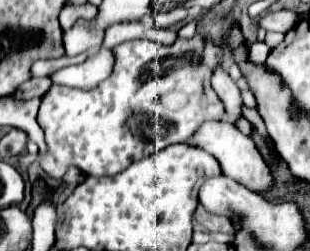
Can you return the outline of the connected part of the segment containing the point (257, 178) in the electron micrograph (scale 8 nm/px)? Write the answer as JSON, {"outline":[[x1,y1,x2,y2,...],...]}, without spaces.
{"outline":[[208,121,208,123,204,123,198,129,198,133,194,133,194,137,190,139,190,143,198,145,204,151,208,151,210,155,214,155,218,159,218,163,222,165,224,175,230,177,230,179,234,179,234,181,238,181,238,183,242,183,242,185,246,185,250,191,254,191,254,193,268,193,272,189,274,177,270,173,268,163,262,159,262,155,256,149,254,141,248,139,238,127,234,127,234,125,226,123,226,121,222,121,222,123]]}

